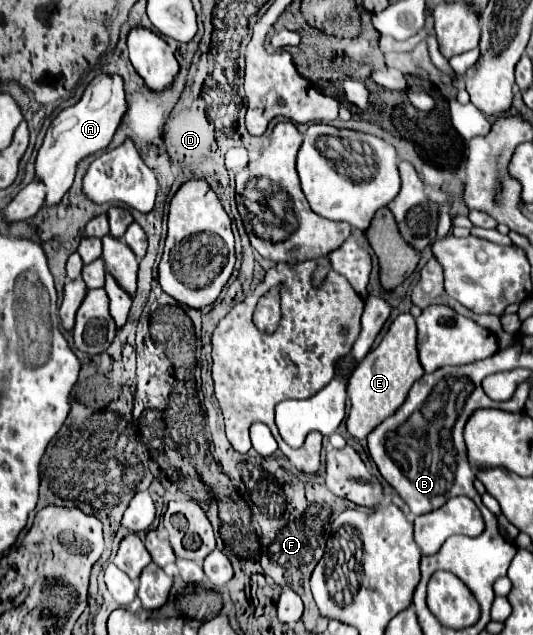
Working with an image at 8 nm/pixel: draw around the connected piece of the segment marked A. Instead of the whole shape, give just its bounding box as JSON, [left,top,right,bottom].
[36,74,128,206]

